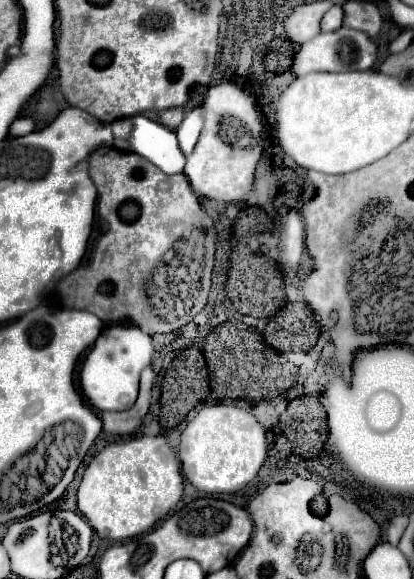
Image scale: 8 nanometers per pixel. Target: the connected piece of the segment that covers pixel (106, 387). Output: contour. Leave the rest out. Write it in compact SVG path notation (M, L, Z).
M113 325L103 329L103 333L97 337L93 349L85 357L83 369L81 369L81 387L87 395L89 403L99 411L127 411L133 407L139 391L139 375L143 367L151 363L153 345L151 337L145 335L135 325Z

